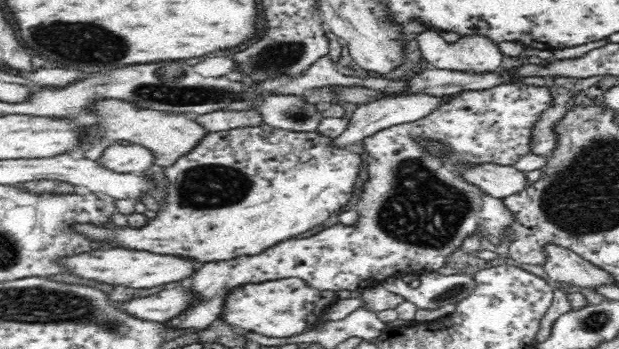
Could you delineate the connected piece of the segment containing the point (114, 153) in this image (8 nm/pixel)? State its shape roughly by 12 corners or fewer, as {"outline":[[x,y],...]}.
{"outline":[[113,143],[94,161],[117,173],[154,172],[152,153]]}

